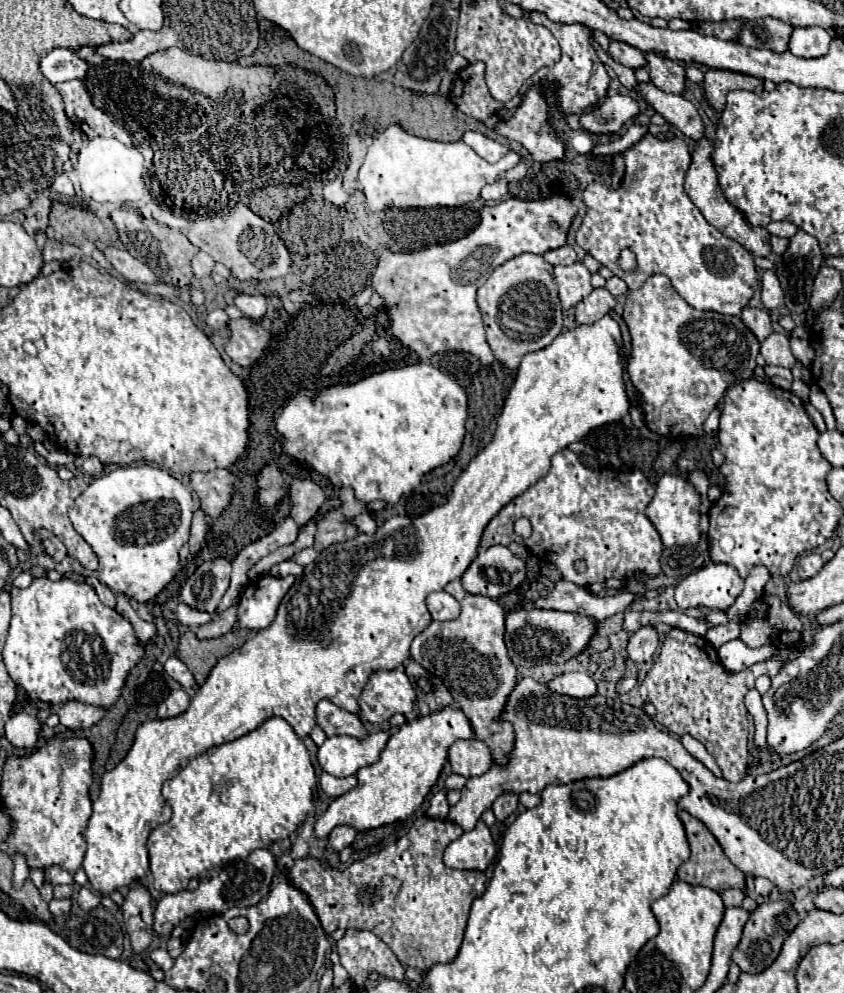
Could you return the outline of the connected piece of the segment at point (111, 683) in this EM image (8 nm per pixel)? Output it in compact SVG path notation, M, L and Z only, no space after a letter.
M33 578L31 586L25 590L11 588L11 610L11 628L3 648L3 660L9 676L15 684L23 686L33 700L43 700L53 706L67 700L79 700L109 710L117 702L129 672L145 656L145 644L139 642L131 622L117 610L101 604L97 592L85 582L77 584L67 578L57 582L51 582L49 578Z

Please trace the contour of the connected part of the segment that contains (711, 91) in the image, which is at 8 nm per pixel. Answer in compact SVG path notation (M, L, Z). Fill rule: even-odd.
M709 68L703 78L703 90L705 90L705 96L711 102L711 106L721 112L725 108L727 92L731 92L731 90L763 92L763 82L755 76L747 76L741 72Z

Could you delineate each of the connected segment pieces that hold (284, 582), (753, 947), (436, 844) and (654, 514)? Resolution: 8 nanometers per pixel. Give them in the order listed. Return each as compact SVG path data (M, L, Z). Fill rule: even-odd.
M269 574L261 576L255 584L251 582L237 604L237 626L255 632L267 628L275 620L277 606L293 582L293 576L275 578Z
M763 902L763 904L759 904L759 908L751 914L749 922L743 928L743 938L741 938L739 946L735 948L731 960L741 968L741 972L761 974L765 968L769 968L775 962L775 958L781 952L783 942L793 932L797 922L799 922L799 916L789 902Z
M423 816L395 844L353 862L345 870L305 856L289 868L289 878L309 896L327 934L337 928L371 930L393 950L401 964L425 972L433 964L451 962L457 956L471 902L487 886L485 872L453 870L443 863L443 853L449 843L463 834L462 828L455 827L460 826L449 820Z
M665 474L657 482L657 492L645 512L657 528L663 546L685 546L699 542L699 494L693 484L689 484L681 476Z

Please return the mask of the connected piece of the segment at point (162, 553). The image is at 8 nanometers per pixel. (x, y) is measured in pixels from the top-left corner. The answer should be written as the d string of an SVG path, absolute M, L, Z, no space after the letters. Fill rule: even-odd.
M143 464L121 466L95 478L75 500L69 518L99 558L97 578L113 592L145 604L179 572L179 550L189 540L193 498L169 472Z

